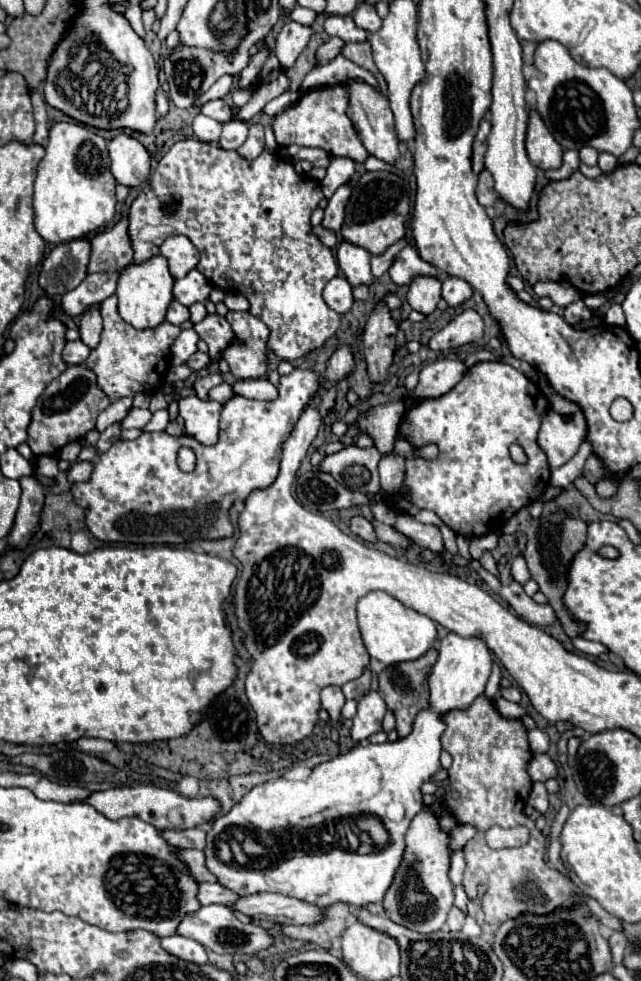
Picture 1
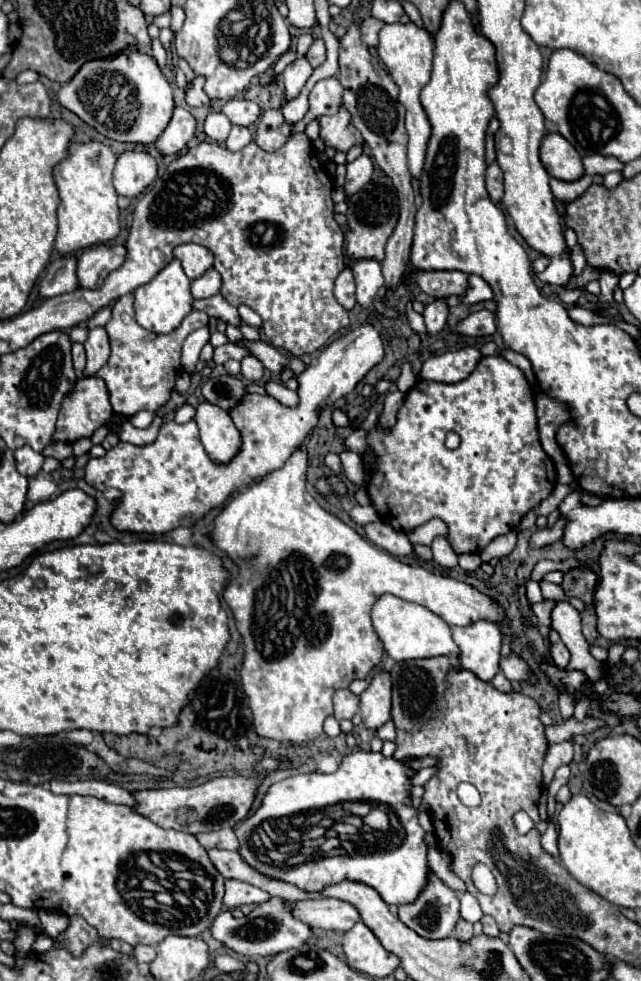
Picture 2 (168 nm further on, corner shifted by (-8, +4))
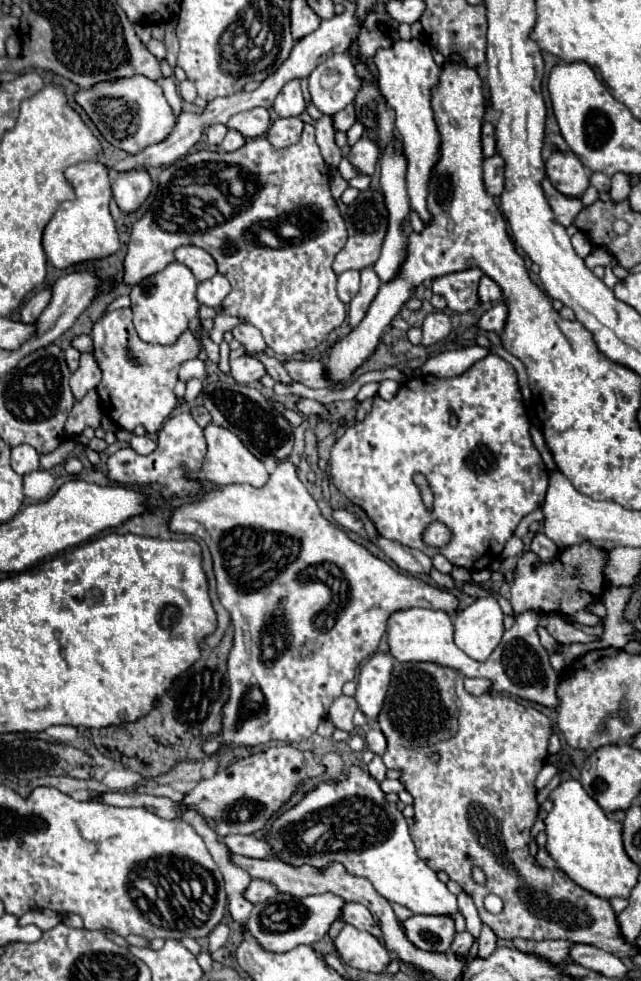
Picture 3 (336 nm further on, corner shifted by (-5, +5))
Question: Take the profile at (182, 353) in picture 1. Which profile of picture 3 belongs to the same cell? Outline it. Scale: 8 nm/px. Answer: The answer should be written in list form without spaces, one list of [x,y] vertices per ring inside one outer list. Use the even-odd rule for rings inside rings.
[[[192,359],[192,361],[186,361],[182,367],[180,367],[180,381],[190,381],[190,379],[200,379],[204,381],[208,377],[206,373],[206,367],[200,359]]]

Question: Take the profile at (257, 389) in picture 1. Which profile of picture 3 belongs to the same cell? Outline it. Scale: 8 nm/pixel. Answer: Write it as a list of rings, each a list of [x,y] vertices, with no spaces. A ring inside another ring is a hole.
[[[300,399],[298,401],[298,409],[302,411],[302,413],[316,413],[316,415],[326,415],[326,407],[322,405],[322,403],[318,403],[318,401],[312,401],[312,399]]]

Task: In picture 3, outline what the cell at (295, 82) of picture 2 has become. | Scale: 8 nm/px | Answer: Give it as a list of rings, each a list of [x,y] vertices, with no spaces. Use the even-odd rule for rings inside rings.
[[[290,81],[284,85],[274,101],[274,111],[278,117],[300,117],[306,111],[306,101],[300,91],[300,81]]]

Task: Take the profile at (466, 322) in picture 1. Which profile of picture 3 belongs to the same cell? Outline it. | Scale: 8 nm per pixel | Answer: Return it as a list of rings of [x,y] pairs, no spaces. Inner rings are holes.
[[[498,301],[492,309],[488,309],[482,319],[480,319],[480,329],[484,331],[494,331],[494,333],[502,333],[504,325],[506,325],[506,317],[508,317],[508,307],[504,301]]]

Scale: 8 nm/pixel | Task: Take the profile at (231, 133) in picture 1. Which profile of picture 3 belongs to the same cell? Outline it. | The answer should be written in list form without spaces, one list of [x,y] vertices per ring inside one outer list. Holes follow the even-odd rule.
[[[230,131],[230,133],[224,137],[220,149],[222,149],[222,151],[236,151],[236,149],[240,149],[244,143],[246,143],[246,139],[244,139],[238,131]]]

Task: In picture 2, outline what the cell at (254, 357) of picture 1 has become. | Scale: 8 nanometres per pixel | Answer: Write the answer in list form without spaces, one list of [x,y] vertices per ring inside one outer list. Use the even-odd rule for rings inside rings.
[[[247,356],[247,358],[241,360],[241,374],[243,374],[245,380],[259,382],[263,378],[263,372],[265,372],[265,368],[255,356]]]

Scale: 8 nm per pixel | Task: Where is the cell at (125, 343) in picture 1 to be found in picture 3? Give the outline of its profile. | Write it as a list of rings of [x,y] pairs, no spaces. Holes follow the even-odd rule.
[[[116,309],[104,313],[92,327],[94,355],[96,363],[102,371],[102,381],[96,387],[100,397],[100,407],[106,417],[110,417],[120,429],[134,431],[138,425],[146,429],[146,433],[156,433],[170,413],[176,407],[174,385],[178,383],[178,369],[184,361],[196,359],[200,353],[200,343],[196,337],[186,331],[176,345],[154,345],[146,343],[138,337],[132,311]]]

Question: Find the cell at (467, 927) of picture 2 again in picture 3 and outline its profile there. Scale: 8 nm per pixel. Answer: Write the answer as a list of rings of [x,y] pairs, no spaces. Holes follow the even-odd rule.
[[[468,931],[458,933],[458,935],[454,937],[454,943],[452,943],[450,951],[452,951],[456,957],[466,957],[468,951],[470,951],[470,947],[472,947],[472,943],[474,943],[474,939],[472,939],[472,935],[470,935]]]

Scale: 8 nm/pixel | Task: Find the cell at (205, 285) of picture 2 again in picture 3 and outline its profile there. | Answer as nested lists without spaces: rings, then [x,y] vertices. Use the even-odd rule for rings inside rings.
[[[216,273],[212,279],[208,281],[202,281],[198,283],[198,301],[206,307],[212,307],[212,309],[222,309],[222,301],[224,297],[230,293],[230,283],[224,275]]]

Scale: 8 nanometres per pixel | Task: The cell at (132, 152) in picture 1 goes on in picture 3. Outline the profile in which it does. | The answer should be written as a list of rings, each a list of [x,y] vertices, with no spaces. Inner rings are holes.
[[[144,169],[114,175],[112,195],[120,211],[126,215],[134,213],[148,199],[150,191],[152,191],[152,179]]]

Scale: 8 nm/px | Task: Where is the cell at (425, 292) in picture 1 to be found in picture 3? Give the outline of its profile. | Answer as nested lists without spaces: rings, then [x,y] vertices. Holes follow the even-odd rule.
[[[436,311],[436,313],[430,313],[426,319],[424,319],[424,325],[422,325],[422,333],[424,333],[424,339],[422,339],[422,345],[428,347],[428,345],[434,345],[438,341],[442,341],[444,337],[448,337],[448,333],[452,331],[452,323],[450,323],[450,317],[442,311]]]

